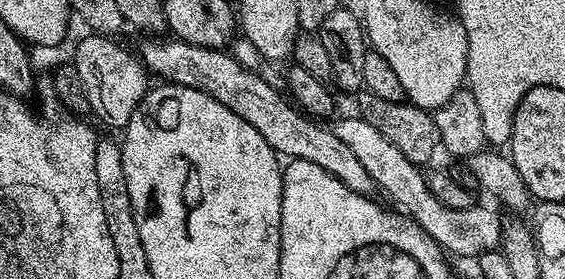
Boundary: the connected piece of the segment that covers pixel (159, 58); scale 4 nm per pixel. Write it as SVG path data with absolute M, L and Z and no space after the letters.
M146 39L140 52L140 60L151 74L154 73L163 82L171 85L183 85L196 91L204 91L204 95L212 95L216 103L224 103L228 111L240 115L244 123L252 123L266 142L274 148L274 152L282 159L307 161L316 163L316 167L324 167L344 187L357 193L367 195L375 192L376 186L372 175L364 171L360 159L334 133L333 128L324 126L300 112L281 92L277 93L264 78L261 72L244 67L234 58L233 52L220 49L209 49L193 45L187 41L169 39Z

